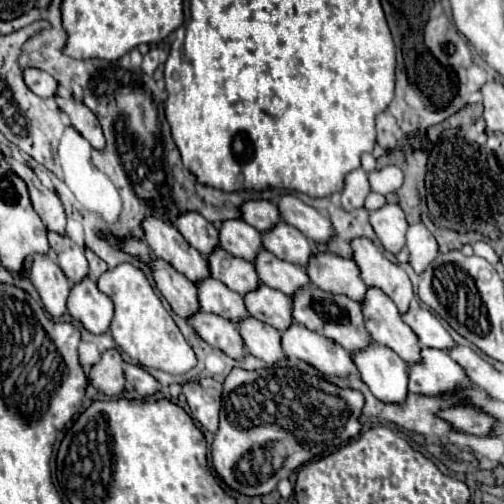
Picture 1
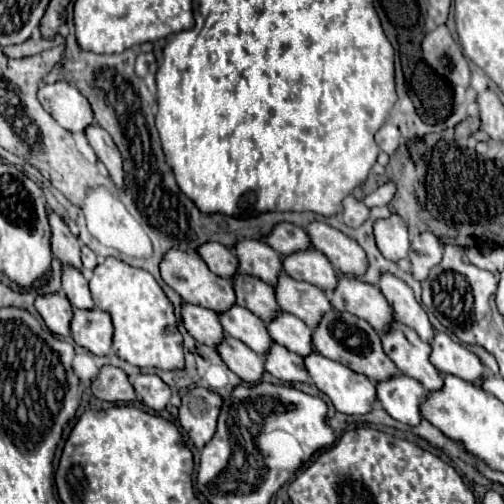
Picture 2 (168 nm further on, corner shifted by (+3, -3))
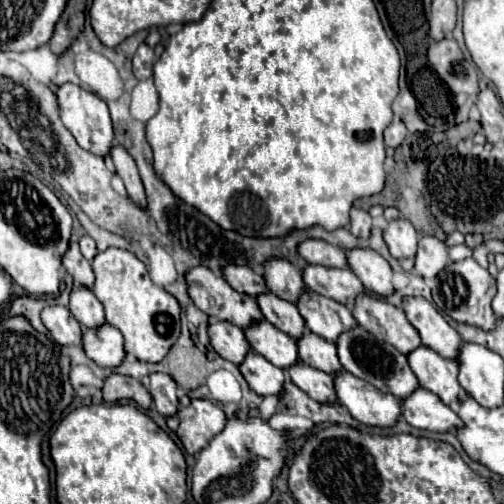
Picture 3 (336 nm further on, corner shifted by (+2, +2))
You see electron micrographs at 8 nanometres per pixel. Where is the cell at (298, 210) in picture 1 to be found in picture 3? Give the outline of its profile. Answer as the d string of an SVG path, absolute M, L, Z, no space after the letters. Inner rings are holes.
M350 248L346 250L350 270L362 280L364 288L376 296L386 296L394 290L390 264L372 248Z

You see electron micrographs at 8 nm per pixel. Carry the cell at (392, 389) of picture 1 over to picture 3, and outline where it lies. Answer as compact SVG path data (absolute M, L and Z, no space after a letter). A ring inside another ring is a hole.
M416 388L400 404L404 420L414 428L448 432L462 426L462 420L456 416L456 412L450 406L442 404L442 400L438 400L438 396L426 388Z

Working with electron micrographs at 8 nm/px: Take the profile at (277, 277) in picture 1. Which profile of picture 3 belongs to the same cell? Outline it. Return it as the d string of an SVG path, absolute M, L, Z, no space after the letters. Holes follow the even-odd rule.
M302 292L296 302L296 308L306 320L306 328L330 342L336 342L336 336L340 332L356 324L344 304L330 300L318 292Z

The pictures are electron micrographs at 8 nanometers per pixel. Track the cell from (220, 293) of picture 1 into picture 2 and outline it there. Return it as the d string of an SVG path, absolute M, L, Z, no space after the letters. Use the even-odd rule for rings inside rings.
M235 305L219 317L221 317L221 325L223 325L227 335L243 341L257 355L269 353L273 339L267 331L267 325L259 317L253 317L253 313L249 313L249 309Z

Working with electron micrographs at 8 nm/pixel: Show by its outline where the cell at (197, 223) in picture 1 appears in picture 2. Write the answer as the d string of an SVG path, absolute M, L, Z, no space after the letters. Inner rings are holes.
M201 245L199 249L199 255L201 259L209 265L209 269L217 275L217 277L223 277L223 279L233 279L237 275L237 267L239 267L239 261L235 257L233 251L225 249L225 245Z

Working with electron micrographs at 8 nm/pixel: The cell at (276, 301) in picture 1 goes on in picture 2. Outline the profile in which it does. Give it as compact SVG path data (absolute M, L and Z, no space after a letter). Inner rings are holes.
M279 311L279 315L267 325L269 325L269 333L273 333L275 343L287 347L289 351L301 357L307 357L315 351L315 345L311 339L313 329L309 329L303 321L297 321L297 317Z

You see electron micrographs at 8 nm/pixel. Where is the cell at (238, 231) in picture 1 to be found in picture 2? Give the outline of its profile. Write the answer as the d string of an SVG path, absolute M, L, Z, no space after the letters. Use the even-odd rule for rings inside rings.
M253 239L241 241L237 243L235 255L239 259L239 273L257 277L273 287L277 285L277 279L283 273L283 259L267 243Z

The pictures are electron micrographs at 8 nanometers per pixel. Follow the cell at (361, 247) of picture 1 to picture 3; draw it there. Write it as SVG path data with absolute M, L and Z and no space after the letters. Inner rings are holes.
M404 296L402 298L402 310L410 324L418 330L422 336L422 342L438 352L444 358L454 358L458 352L458 346L462 344L462 338L456 334L456 330L438 314L438 310L422 298Z

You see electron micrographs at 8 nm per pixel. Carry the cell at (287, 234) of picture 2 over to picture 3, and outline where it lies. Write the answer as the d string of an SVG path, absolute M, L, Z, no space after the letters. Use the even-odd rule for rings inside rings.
M308 238L300 242L298 254L310 264L324 264L324 266L336 266L336 268L348 266L346 254L342 248L328 244L324 240L316 240L316 238Z

